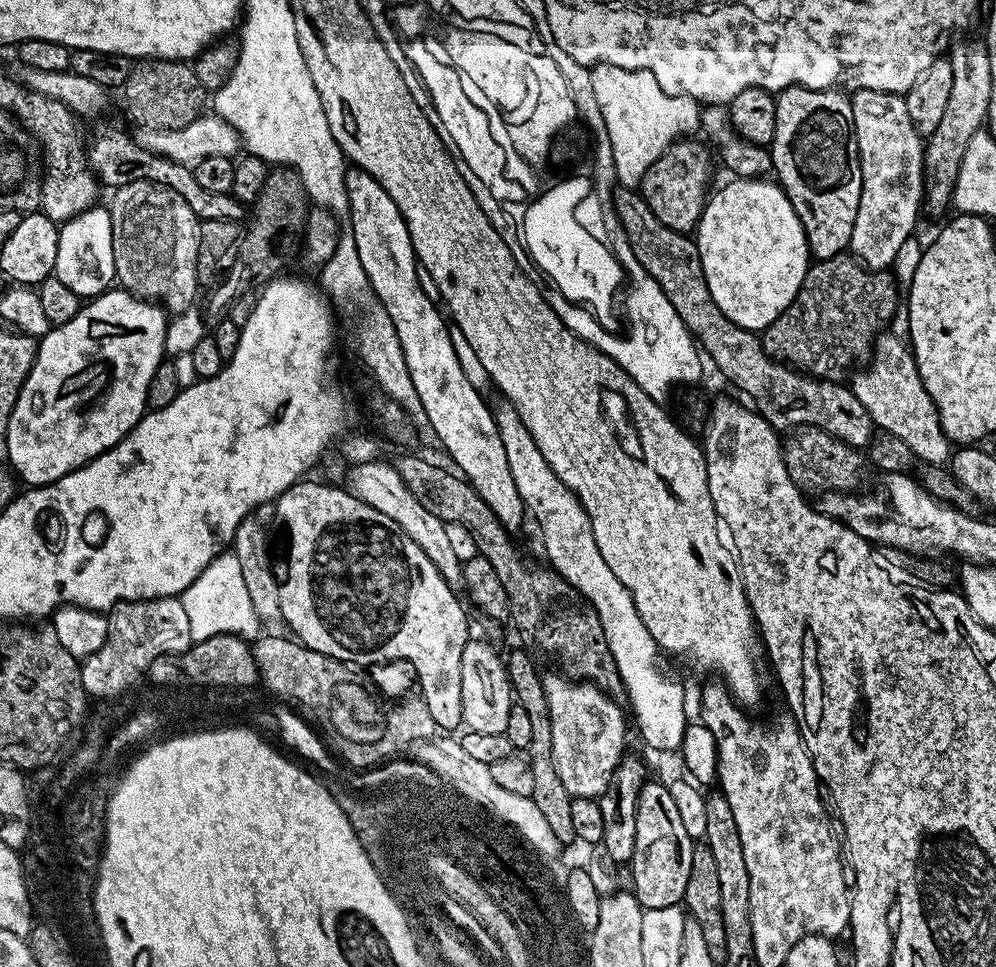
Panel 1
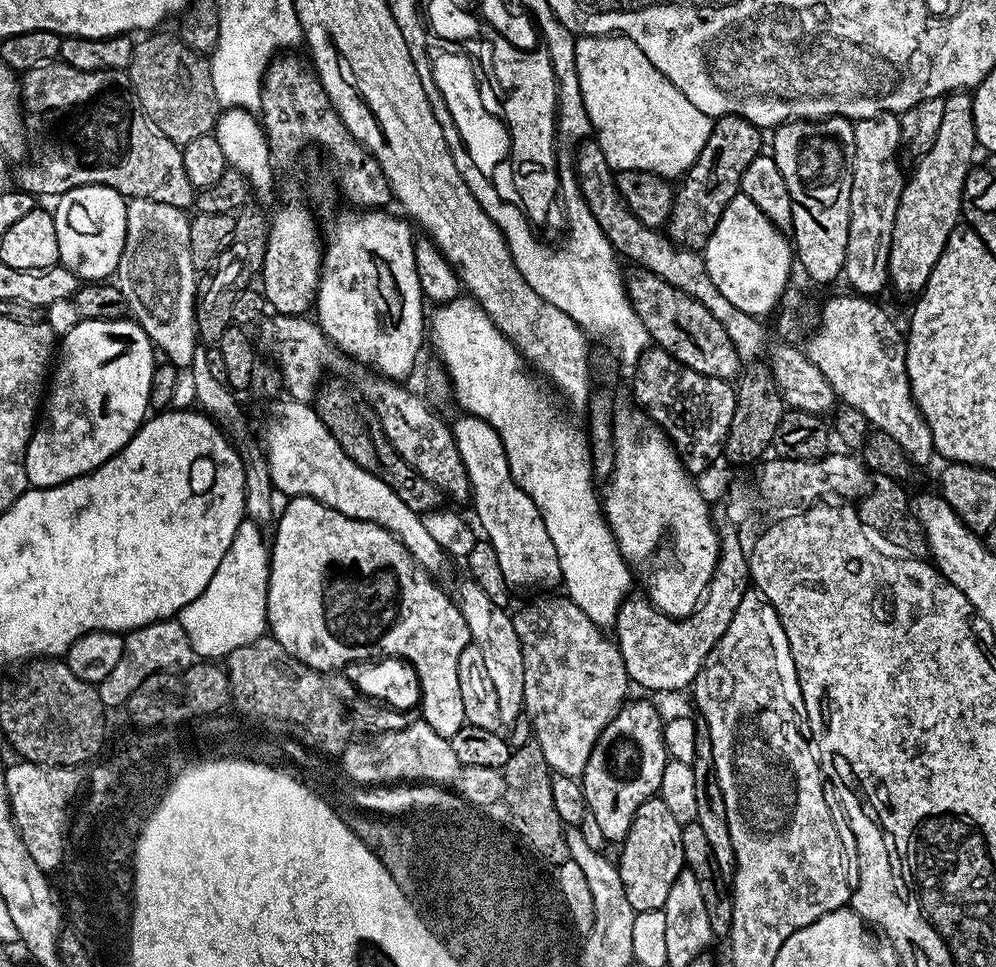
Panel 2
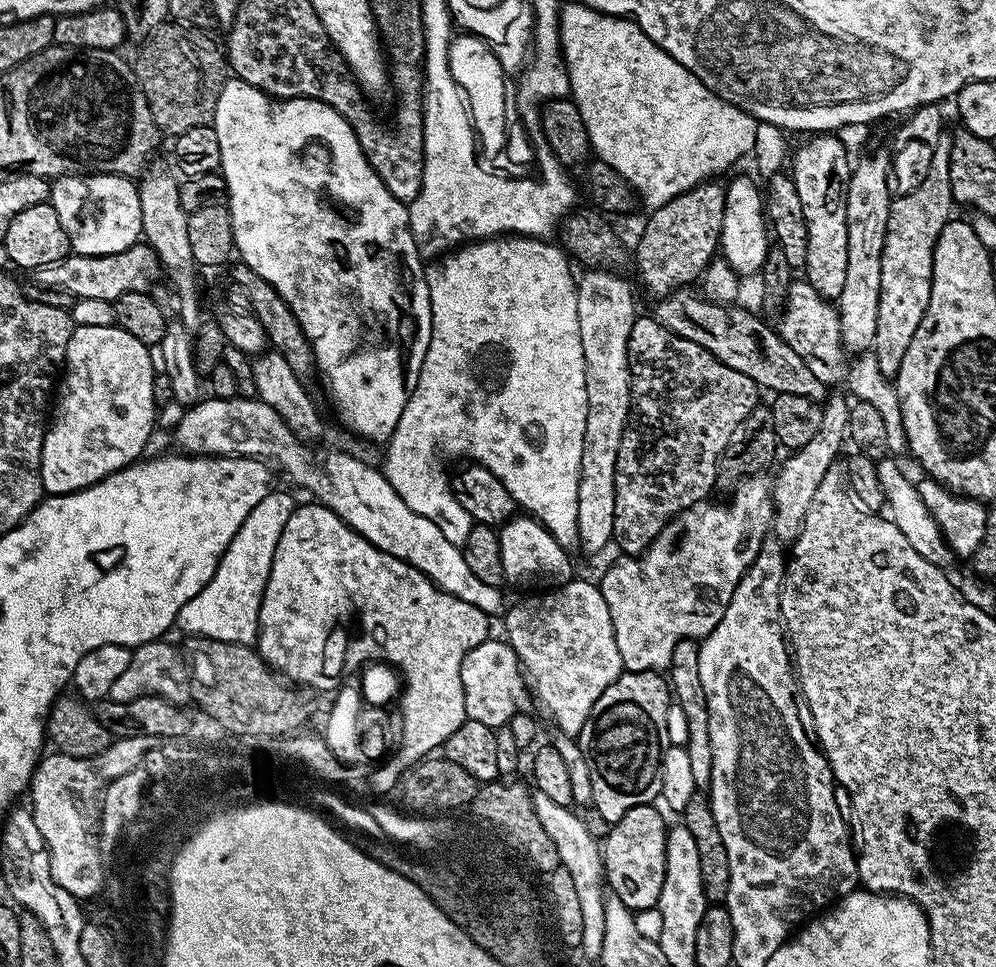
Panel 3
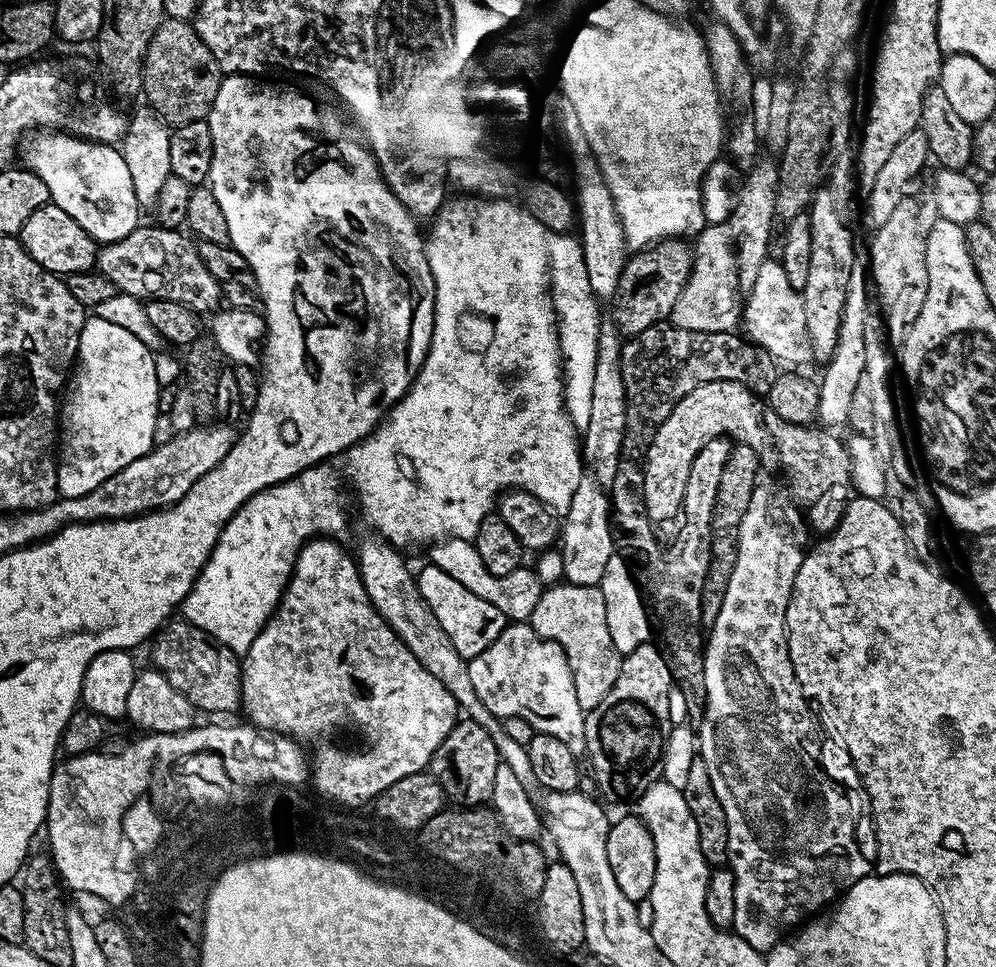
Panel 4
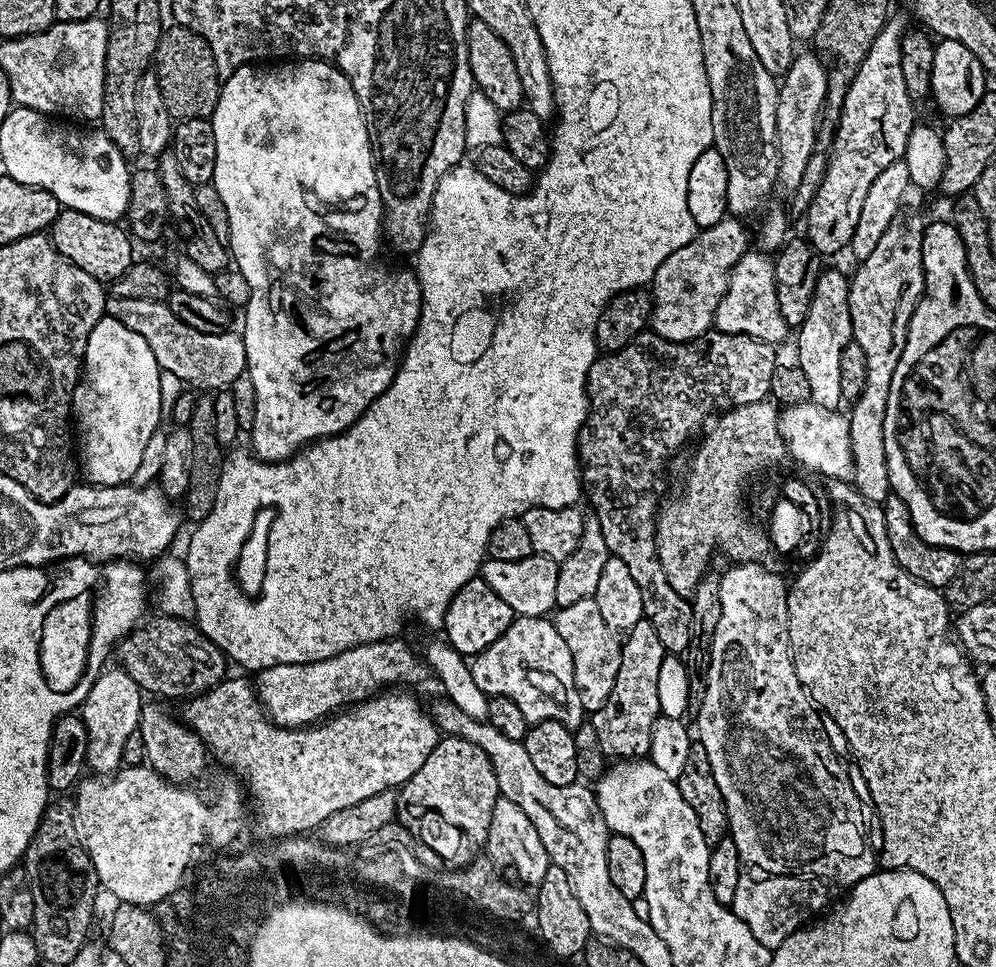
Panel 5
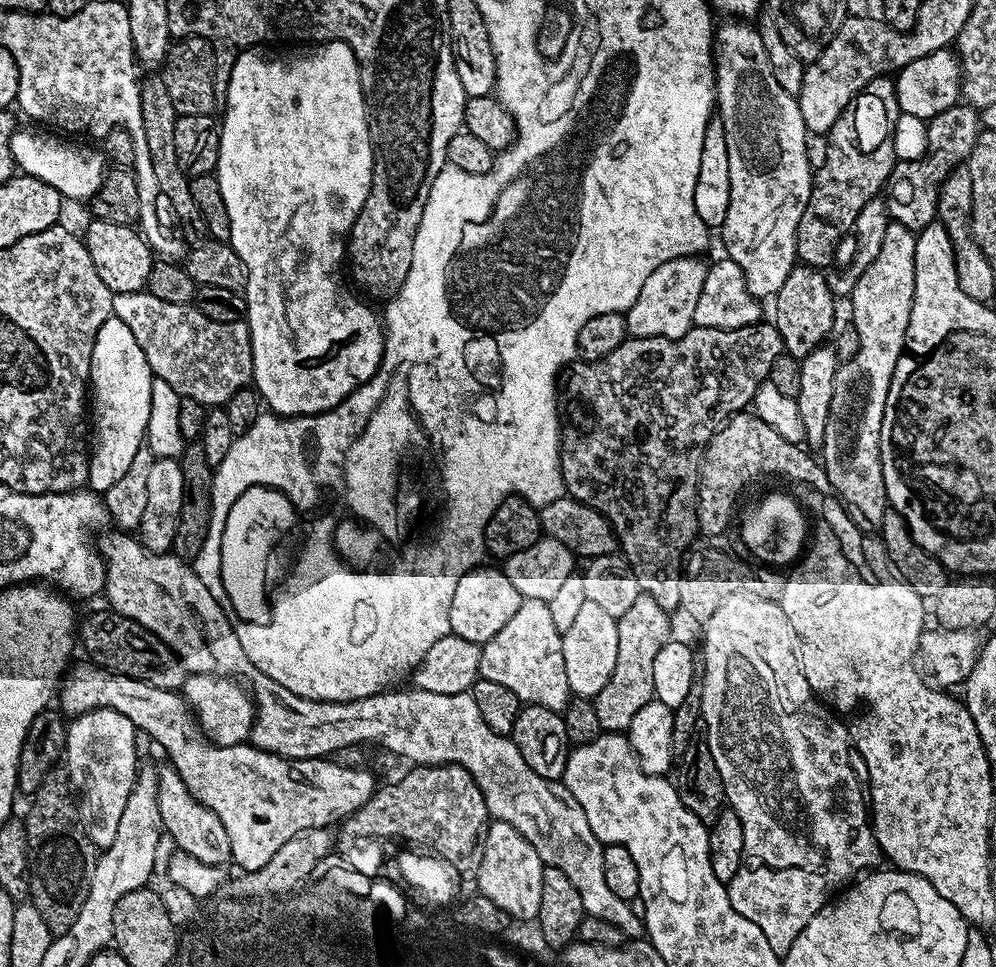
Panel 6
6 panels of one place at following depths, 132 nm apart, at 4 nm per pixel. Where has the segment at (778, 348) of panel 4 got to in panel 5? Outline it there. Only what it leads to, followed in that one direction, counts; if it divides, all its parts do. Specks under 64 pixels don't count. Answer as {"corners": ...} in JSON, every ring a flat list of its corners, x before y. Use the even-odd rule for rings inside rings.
{"corners":[[749,250,744,257,732,267,728,277,728,289,720,299,716,311,714,328,717,332,749,336,773,346,780,346,784,335,790,332,790,326,778,310,778,290,776,289,776,265,767,251]]}

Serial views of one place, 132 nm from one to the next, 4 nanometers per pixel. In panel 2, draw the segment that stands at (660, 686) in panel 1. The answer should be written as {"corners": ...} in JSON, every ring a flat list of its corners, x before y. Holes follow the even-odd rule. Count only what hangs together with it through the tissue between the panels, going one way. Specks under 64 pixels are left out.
{"corners":[[460,294,456,300,439,305,435,311,430,316,430,344,436,347,441,360,439,363,448,373,451,395,454,400,456,396,467,415,490,422,490,426,494,426,502,438,510,474,516,485,530,494,534,506,538,506,546,522,550,542,554,542,554,550,558,550,558,566,562,566,562,588,568,599,574,601,599,628,611,629,616,623,620,605,629,595,633,569,616,545,608,519,604,517,598,488,592,485,594,469,589,439,552,405,551,398,542,389,536,388,535,382,524,373,526,361,520,351,506,339,502,330,498,330,498,326,494,326,486,310,482,310,482,306,471,296]]}

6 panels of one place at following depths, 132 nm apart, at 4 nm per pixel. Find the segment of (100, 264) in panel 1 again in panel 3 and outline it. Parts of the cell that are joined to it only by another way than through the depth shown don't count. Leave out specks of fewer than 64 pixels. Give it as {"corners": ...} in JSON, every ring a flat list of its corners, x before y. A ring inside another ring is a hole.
{"corners":[[81,174,53,179,51,185,50,203,62,222,62,230,66,230,69,249,75,255,118,254,141,239,143,226,139,187,129,177]]}

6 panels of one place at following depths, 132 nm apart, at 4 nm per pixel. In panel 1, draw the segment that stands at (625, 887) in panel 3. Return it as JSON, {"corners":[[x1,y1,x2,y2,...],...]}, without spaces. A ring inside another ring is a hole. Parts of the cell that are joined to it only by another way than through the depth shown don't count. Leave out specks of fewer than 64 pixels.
{"corners":[[645,782,638,794,636,837,634,838,634,850,630,861,634,872,634,893,643,909,662,910,662,906,677,906,683,901,686,894,686,882,690,879,690,858,692,857,693,843,690,834,686,834,686,830,682,827,682,821,678,815,674,798,668,789,668,784]]}

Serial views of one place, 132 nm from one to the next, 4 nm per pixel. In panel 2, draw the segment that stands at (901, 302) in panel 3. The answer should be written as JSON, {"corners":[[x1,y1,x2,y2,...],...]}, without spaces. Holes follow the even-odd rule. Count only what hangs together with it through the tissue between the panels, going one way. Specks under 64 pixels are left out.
{"corners":[[964,90,947,93,944,96,942,122,938,125,938,135,934,138,934,146,930,146,928,153,915,161,916,169,913,170,912,176,910,172,910,175,907,177,904,189,900,195,900,201,898,202,898,214,894,218,894,230,892,231,892,241,890,242,890,258,888,259,888,278,891,287,896,287,902,295,912,298,924,289,926,282,930,278,930,274,934,270,934,266,938,262,938,258,942,258,942,250,946,246,946,238,950,238,950,234,954,231,957,224,961,223,962,213,960,211,960,203,962,202,962,190,966,182,966,174,973,167,974,161,972,161,972,155,975,152,978,152,978,145,976,143,976,131,974,130,974,106,972,105,972,97]]}

